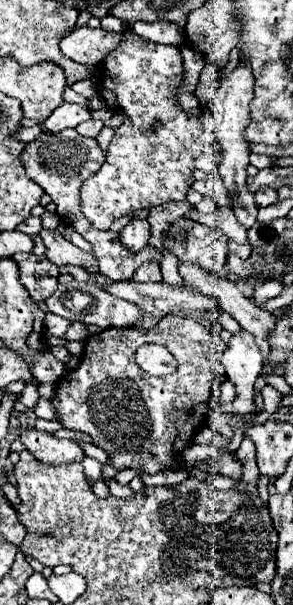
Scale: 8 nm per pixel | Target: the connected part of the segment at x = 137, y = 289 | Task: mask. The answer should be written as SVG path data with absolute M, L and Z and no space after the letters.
M113 281L113 283L105 283L105 285L97 285L99 289L107 291L107 293L113 293L115 297L121 297L121 299L127 299L131 303L137 303L137 307L143 309L145 313L145 321L141 321L141 329L151 329L155 327L161 317L169 315L169 313L179 313L179 311L193 311L193 309L217 309L219 303L217 299L209 297L209 295L203 295L203 293L191 293L189 289L185 289L183 285L181 287L171 287L171 285L165 285L165 283L135 283L135 281Z

